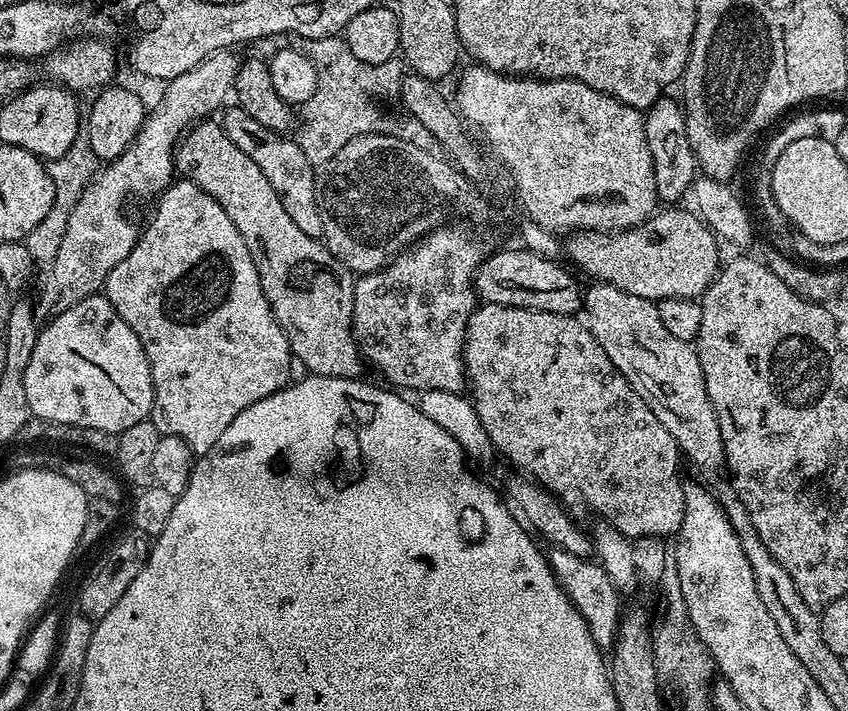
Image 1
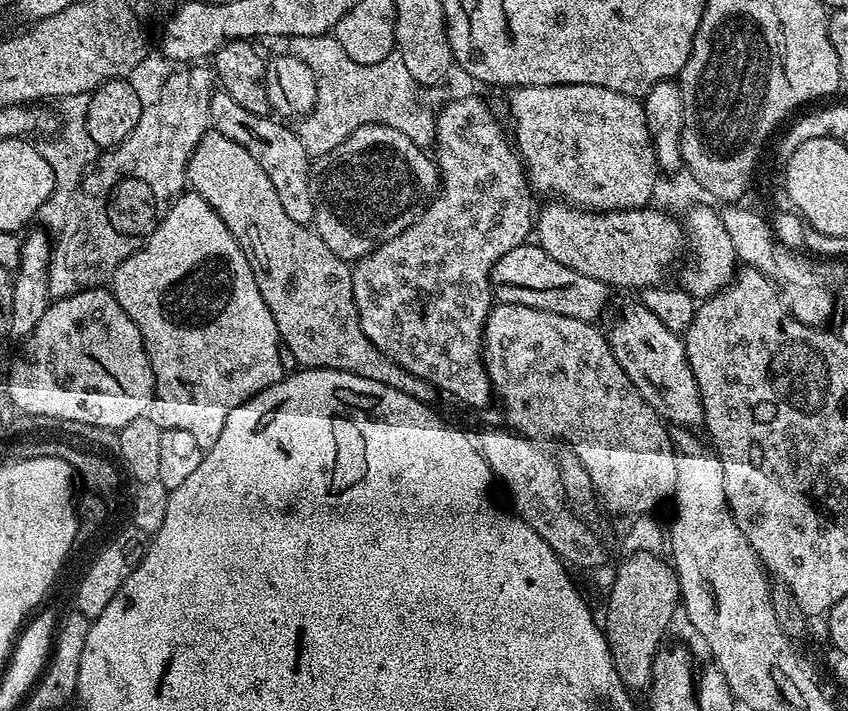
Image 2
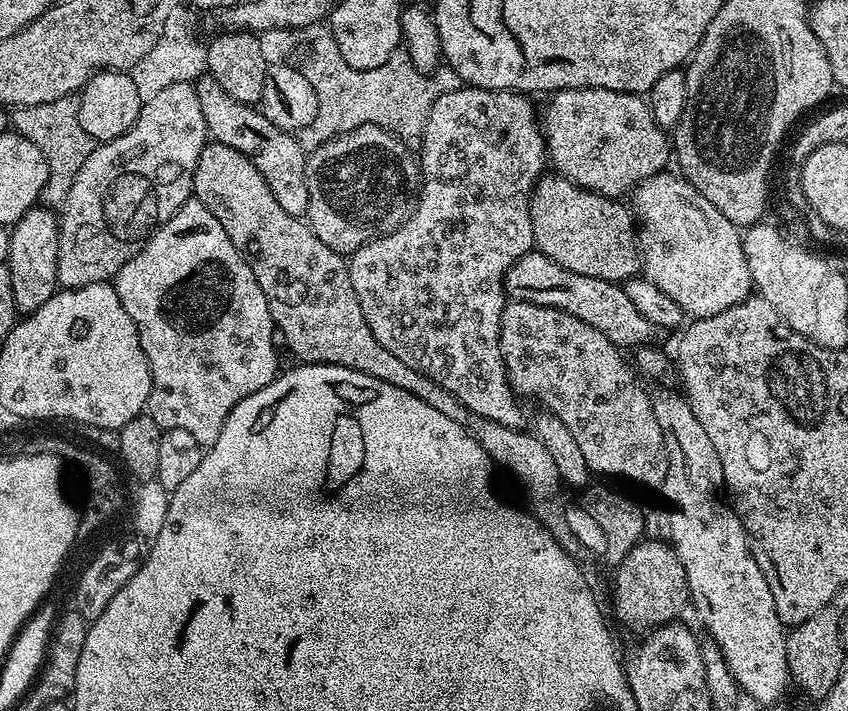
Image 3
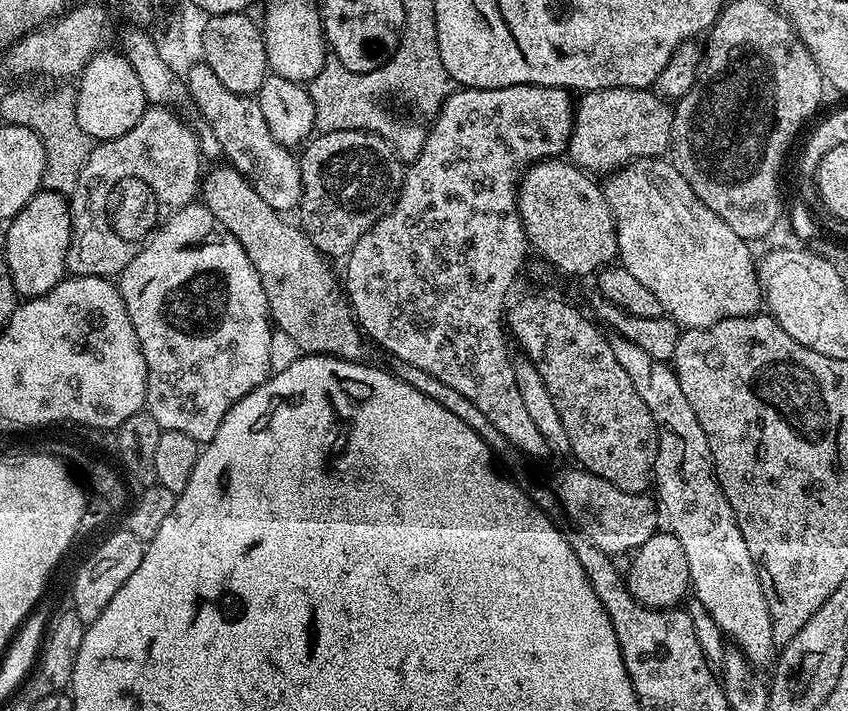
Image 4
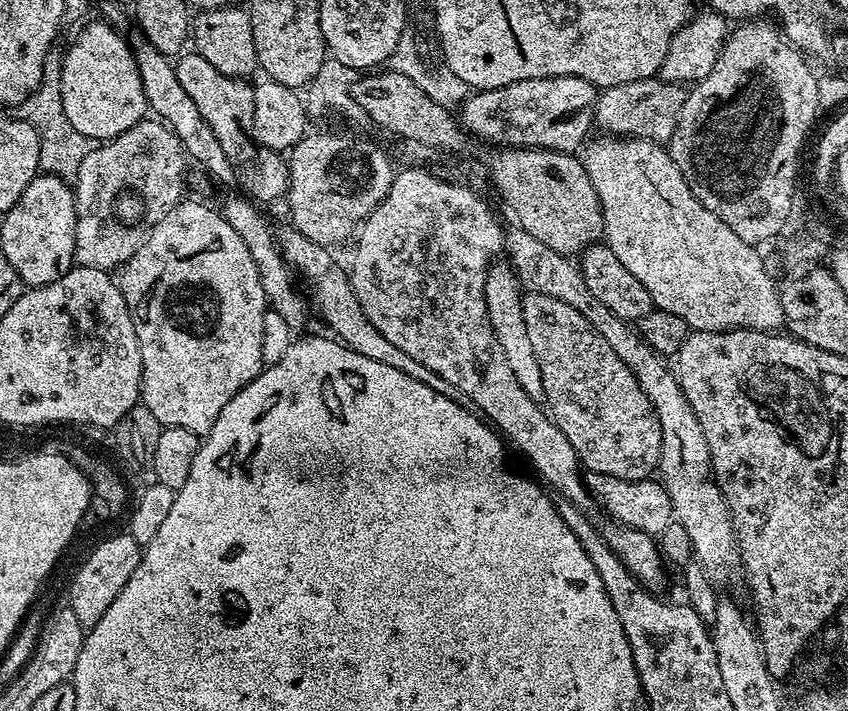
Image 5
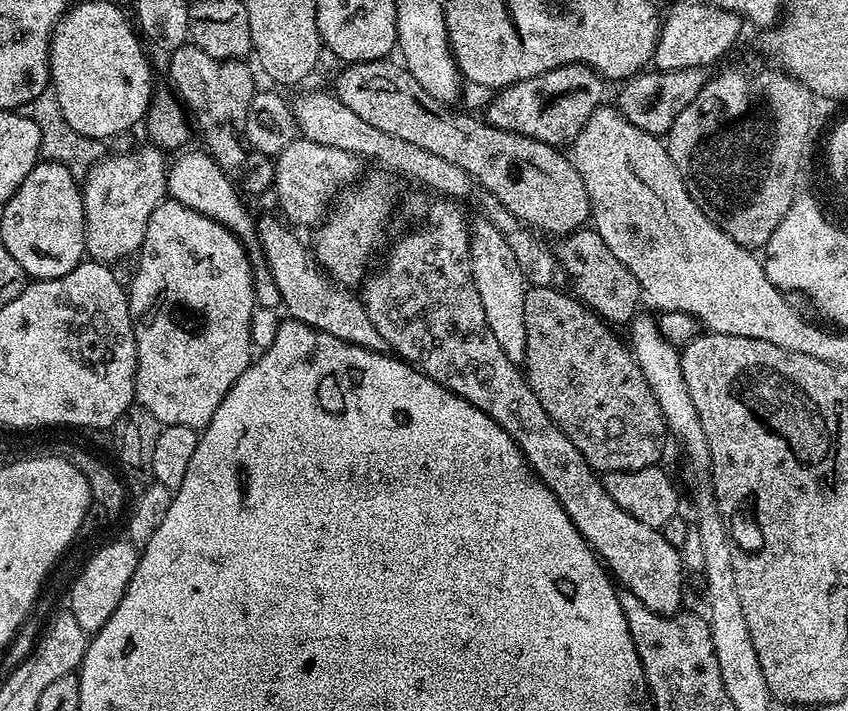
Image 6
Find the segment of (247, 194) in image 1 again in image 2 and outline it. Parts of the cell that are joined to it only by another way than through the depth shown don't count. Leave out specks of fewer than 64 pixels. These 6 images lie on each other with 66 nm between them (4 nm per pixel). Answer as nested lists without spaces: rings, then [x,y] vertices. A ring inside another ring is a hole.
[[[210,130],[194,146],[188,162],[187,187],[197,192],[212,207],[214,214],[226,222],[226,230],[234,234],[234,242],[246,254],[246,262],[250,262],[250,270],[254,270],[254,282],[258,282],[258,294],[270,306],[270,314],[274,314],[274,322],[278,326],[280,343],[287,355],[297,360],[301,369],[325,368],[326,370],[342,370],[346,374],[358,374],[358,378],[370,378],[370,382],[382,382],[382,386],[390,386],[394,390],[402,390],[410,398],[432,406],[437,402],[438,389],[430,382],[402,370],[398,362],[394,362],[366,334],[360,325],[358,310],[354,302],[354,286],[349,261],[338,258],[326,242],[307,224],[294,222],[294,218],[286,215],[278,193],[270,178],[266,178],[262,166],[254,162],[253,156],[238,146],[238,142],[230,142],[221,132]]]

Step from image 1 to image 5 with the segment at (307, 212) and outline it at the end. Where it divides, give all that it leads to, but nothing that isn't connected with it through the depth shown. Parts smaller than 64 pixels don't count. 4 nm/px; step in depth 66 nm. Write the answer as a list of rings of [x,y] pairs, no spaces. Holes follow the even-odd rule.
[[[195,50],[185,51],[174,65],[179,85],[186,90],[188,97],[198,106],[199,113],[206,118],[207,125],[218,138],[218,143],[222,146],[223,153],[226,154],[226,159],[233,168],[235,183],[240,184],[239,191],[260,206],[272,204],[275,200],[283,201],[288,195],[288,161],[281,153],[262,146],[251,133],[254,126],[255,87],[251,83],[248,85],[247,79],[227,76],[222,74],[222,70],[214,70],[214,66],[210,66],[210,62],[206,62],[206,58],[202,58]]]

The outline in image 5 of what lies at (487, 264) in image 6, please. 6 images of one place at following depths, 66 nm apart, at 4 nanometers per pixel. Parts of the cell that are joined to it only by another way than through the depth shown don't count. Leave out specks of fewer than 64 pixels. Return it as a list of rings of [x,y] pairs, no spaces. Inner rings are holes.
[[[493,263],[488,270],[486,278],[486,298],[487,316],[490,318],[491,328],[494,330],[499,346],[509,363],[510,370],[514,373],[522,390],[529,394],[536,403],[545,401],[545,387],[542,386],[542,372],[538,367],[537,355],[531,345],[530,336],[526,334],[525,320],[522,318],[521,302],[523,300],[522,287],[516,279],[516,274],[507,263]]]

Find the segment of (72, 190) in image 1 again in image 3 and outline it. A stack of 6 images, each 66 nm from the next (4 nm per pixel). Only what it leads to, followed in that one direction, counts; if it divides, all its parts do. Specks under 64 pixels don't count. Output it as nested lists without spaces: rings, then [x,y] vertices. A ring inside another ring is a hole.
[[[73,94],[29,108],[16,106],[10,112],[11,127],[30,142],[34,142],[34,146],[42,150],[42,158],[46,158],[48,177],[46,186],[40,192],[40,200],[53,210],[59,209],[63,204],[67,194],[70,193],[75,175],[82,169],[82,164],[94,147],[92,136],[86,134],[86,130],[82,130],[82,122],[78,118],[79,109],[79,95]]]

